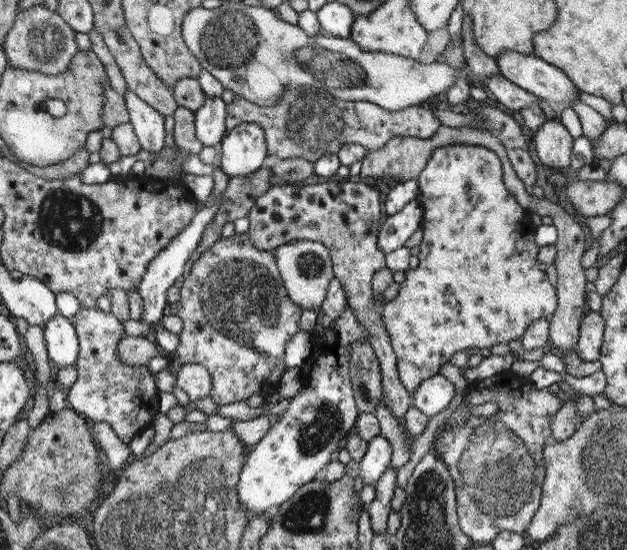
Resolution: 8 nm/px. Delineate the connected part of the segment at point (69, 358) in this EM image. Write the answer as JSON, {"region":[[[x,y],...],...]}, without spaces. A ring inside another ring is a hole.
{"region":[[[54,315],[42,327],[42,337],[46,341],[48,357],[58,369],[76,365],[80,343],[78,343],[78,335],[74,331],[74,325],[68,319]]]}

